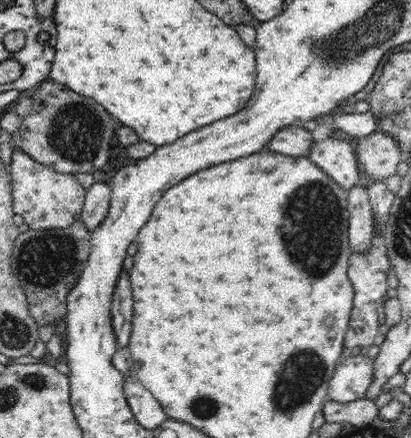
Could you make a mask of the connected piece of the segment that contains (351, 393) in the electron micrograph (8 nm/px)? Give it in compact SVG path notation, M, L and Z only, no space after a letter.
M358 354L343 358L337 363L331 377L327 399L338 403L350 403L365 398L367 390L373 384L373 376L375 376L375 367L373 367L373 359L369 355Z

